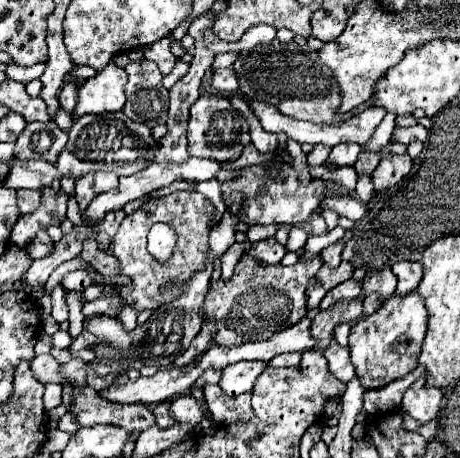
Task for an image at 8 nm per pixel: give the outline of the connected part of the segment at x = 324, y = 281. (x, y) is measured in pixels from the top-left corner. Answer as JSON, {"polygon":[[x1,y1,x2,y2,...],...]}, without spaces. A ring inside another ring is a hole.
{"polygon":[[345,260,337,266,337,268,329,268,327,264,321,266,319,274,307,284,307,308,317,308,319,302,323,300,323,296,335,288,337,284,349,280,353,276,353,264,347,264]]}

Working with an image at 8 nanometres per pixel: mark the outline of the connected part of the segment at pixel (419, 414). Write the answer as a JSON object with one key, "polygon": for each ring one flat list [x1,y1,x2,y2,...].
{"polygon":[[421,374,419,380,415,380,405,392,401,406,409,416,413,416,419,424,427,424,429,420,437,418,441,408,443,392,435,386,427,384,427,376]]}

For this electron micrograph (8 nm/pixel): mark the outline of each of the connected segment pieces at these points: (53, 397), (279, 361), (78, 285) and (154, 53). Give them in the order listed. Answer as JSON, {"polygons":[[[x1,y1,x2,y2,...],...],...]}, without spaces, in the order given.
{"polygons":[[[47,384,45,386,43,404,45,404,45,410,53,410,61,404,61,388,57,384]],[[293,352,293,354,279,354,279,356,275,356,275,358,269,362,269,366,273,366,273,368,293,368,293,366,297,366,299,362,301,362,301,354]],[[75,270,75,272,69,272,65,278,63,278,63,290,85,290,87,286,91,286,91,278,87,276,85,270]],[[169,36,163,38,163,40,159,40,159,42,155,42,155,44,145,46,143,48,143,54,145,54,147,60,151,60,151,62,155,62,159,66,159,70,161,70,163,76,167,76,173,70,175,62,177,62,173,58,171,50,169,50]]]}

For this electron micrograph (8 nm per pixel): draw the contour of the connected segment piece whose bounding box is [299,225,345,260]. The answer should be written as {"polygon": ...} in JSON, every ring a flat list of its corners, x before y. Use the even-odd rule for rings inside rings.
{"polygon":[[341,226,335,227,332,231,319,236,309,236,305,245,305,252,299,260,308,260,318,257,323,248,342,239,345,230]]}

